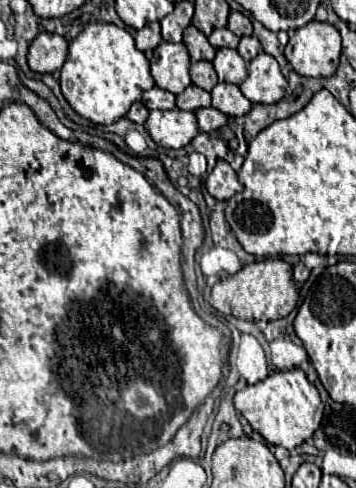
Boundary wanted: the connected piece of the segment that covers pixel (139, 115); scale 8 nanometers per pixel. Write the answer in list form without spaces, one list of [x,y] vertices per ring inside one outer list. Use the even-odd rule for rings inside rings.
[[[135,102],[135,104],[131,106],[131,110],[127,112],[127,118],[133,120],[135,124],[145,124],[147,116],[149,116],[149,110],[147,110],[141,102]]]

